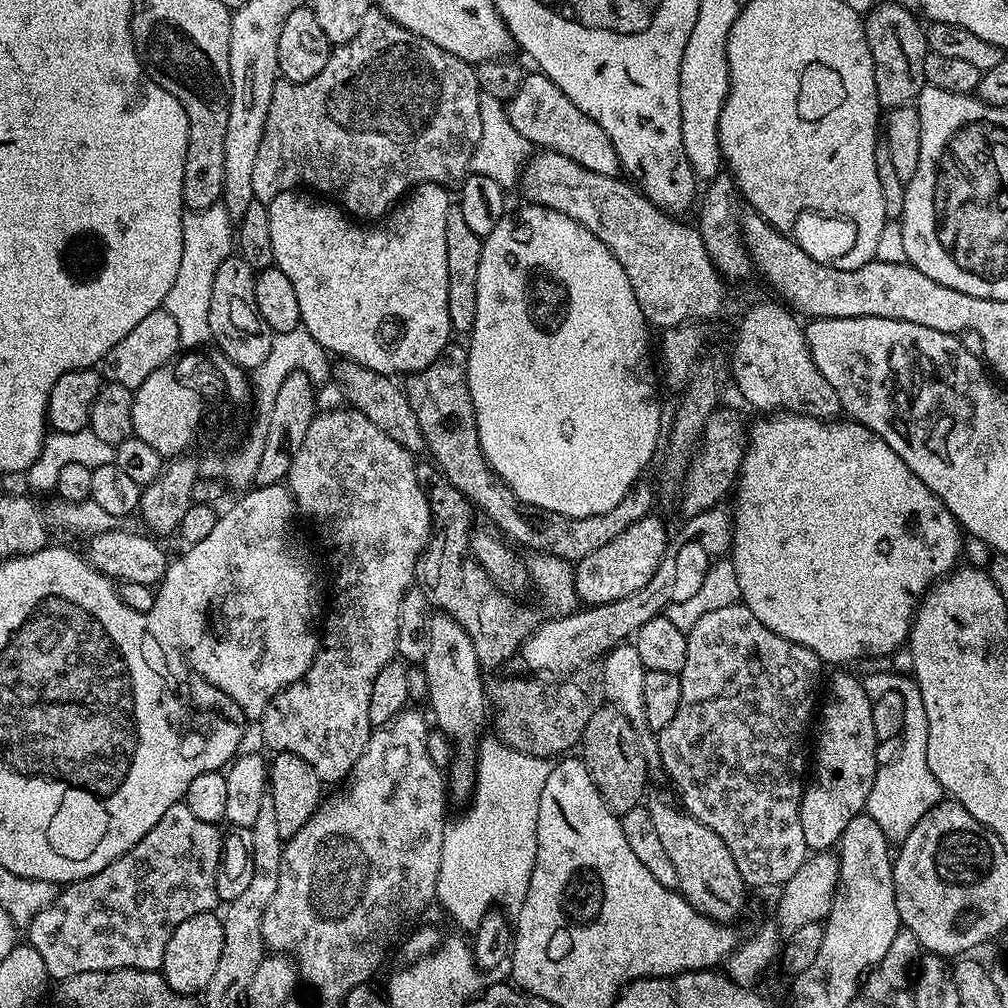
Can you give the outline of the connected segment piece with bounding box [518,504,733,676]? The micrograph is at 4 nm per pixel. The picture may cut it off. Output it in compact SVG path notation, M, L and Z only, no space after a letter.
M724 504L711 507L710 510L703 511L702 514L689 517L682 530L671 539L667 550L663 554L662 562L646 582L646 586L640 587L634 594L620 598L616 602L591 605L571 613L553 617L533 629L532 634L524 640L518 653L523 664L536 671L548 674L558 674L557 676L568 676L575 671L579 671L588 666L592 660L597 660L610 652L619 643L627 641L633 637L637 630L646 622L658 615L661 615L672 604L686 601L691 595L696 594L702 581L708 573L709 566L713 558L725 557L732 547L732 513L733 511Z

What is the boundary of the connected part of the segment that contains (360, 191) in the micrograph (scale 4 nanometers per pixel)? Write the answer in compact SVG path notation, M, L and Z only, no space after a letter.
M374 6L366 14L362 30L358 30L356 37L350 42L331 49L326 66L322 66L322 74L310 78L310 82L302 82L301 84L291 84L290 81L281 79L274 86L274 94L270 98L270 110L266 114L262 146L258 146L258 159L254 162L254 194L256 199L267 202L283 192L300 189L315 190L317 193L331 198L341 209L347 210L353 217L376 216L372 218L380 218L405 193L418 184L459 185L469 171L472 155L478 146L478 138L482 138L481 99L482 93L473 65L467 64L465 60L459 60L454 54L445 52L434 42L414 34Z

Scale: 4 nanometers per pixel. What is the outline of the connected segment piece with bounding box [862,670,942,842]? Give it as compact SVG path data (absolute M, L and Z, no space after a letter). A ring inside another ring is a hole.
M891 670L885 672L872 672L863 677L864 689L869 694L879 693L881 690L891 690L902 694L902 702L906 705L906 722L902 733L902 750L894 762L882 764L877 767L874 786L868 795L866 815L874 818L882 834L890 842L905 840L914 830L914 826L922 818L922 814L930 811L942 799L942 789L938 781L932 779L928 763L926 762L926 706L922 702L922 690L916 685L911 675L900 675ZM908 771L916 780L908 780Z

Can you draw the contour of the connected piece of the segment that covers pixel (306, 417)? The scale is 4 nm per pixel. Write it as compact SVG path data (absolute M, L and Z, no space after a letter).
M291 372L282 382L282 390L278 390L278 398L274 398L274 406L266 413L268 425L262 428L264 445L262 458L258 461L255 483L259 486L270 486L288 479L288 471L292 459L302 450L302 442L306 442L306 430L310 430L310 422L318 411L316 407L317 389L304 372Z

